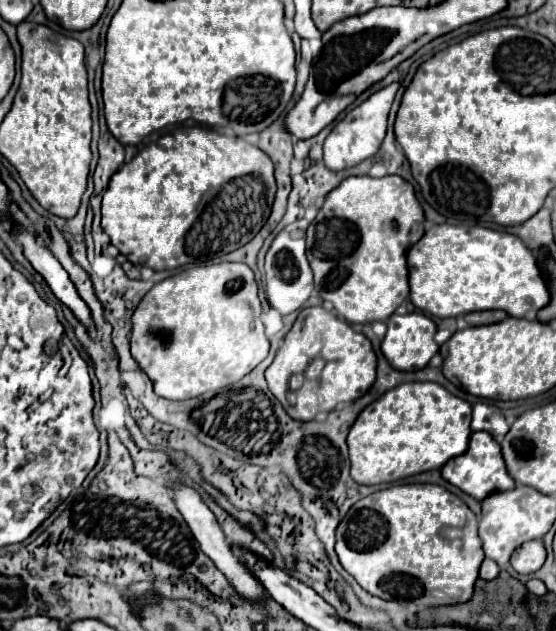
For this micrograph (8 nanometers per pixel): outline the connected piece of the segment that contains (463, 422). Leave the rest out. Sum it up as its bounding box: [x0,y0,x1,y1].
[347,382,472,484]

